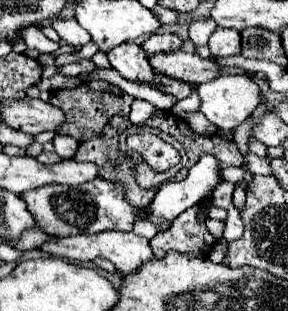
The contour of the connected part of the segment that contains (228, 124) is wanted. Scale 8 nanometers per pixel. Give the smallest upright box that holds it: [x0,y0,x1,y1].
[199,75,259,131]

